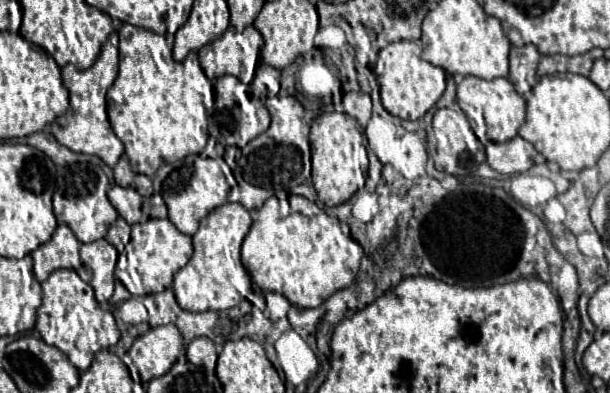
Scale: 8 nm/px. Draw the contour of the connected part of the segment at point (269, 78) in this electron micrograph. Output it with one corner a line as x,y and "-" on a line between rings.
260,64
250,89
251,94
257,98
276,96
280,90
280,71
269,65

